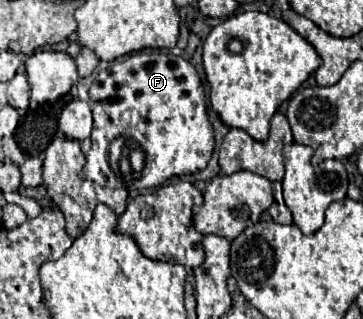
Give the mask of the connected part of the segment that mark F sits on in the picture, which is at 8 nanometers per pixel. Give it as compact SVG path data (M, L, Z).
M160 50L134 52L114 60L102 70L88 90L88 104L92 110L92 148L86 156L80 176L100 186L144 190L156 188L172 176L194 174L204 170L212 150L214 134L206 116L206 96L200 84L196 68L182 56L174 56Z

